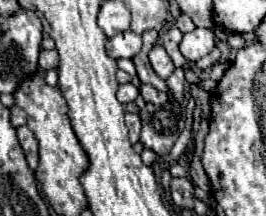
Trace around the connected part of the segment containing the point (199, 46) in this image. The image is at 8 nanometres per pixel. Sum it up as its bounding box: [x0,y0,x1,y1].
[180,28,216,62]

